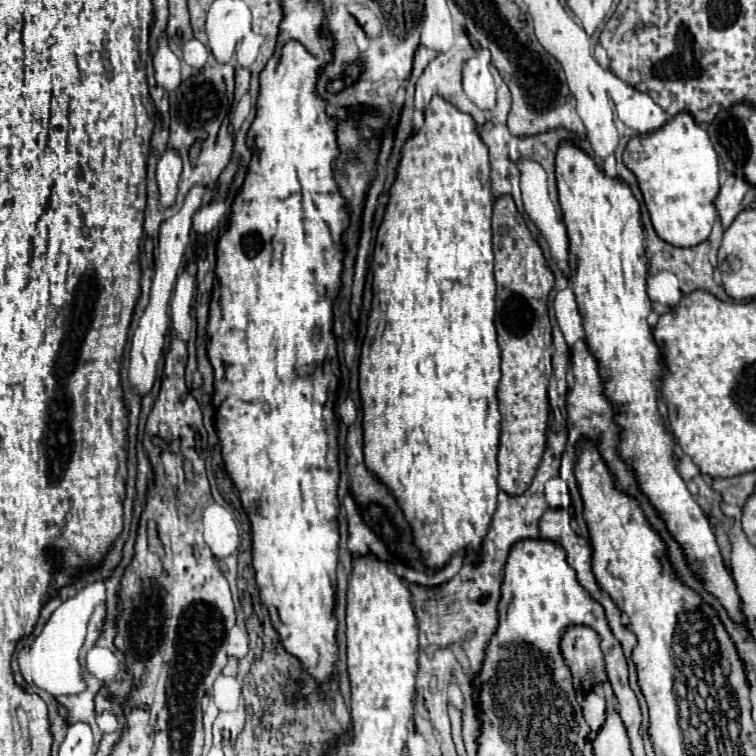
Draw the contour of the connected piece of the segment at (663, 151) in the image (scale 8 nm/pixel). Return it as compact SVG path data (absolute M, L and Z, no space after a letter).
M690 114L674 116L666 126L662 126L660 130L652 134L634 136L624 150L624 164L636 174L646 208L650 212L652 226L664 242L676 244L676 248L692 248L710 236L710 230L716 222L714 198L720 188L718 186L718 154L714 152L710 144L708 132L700 128Z

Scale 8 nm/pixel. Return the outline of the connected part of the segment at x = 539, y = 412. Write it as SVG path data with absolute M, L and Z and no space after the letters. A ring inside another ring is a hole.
M504 194L494 200L492 214L492 232L494 232L494 276L496 276L496 330L498 346L502 352L502 380L498 384L498 402L502 414L502 432L500 432L500 452L498 452L498 486L508 494L522 494L540 464L546 442L546 422L548 422L548 380L552 374L552 326L548 320L548 294L554 286L554 274L546 264L544 252L536 238L530 234L522 214L516 210L512 196Z

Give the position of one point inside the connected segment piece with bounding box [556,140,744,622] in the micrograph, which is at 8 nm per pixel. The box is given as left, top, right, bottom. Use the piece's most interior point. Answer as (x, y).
(608, 264)

